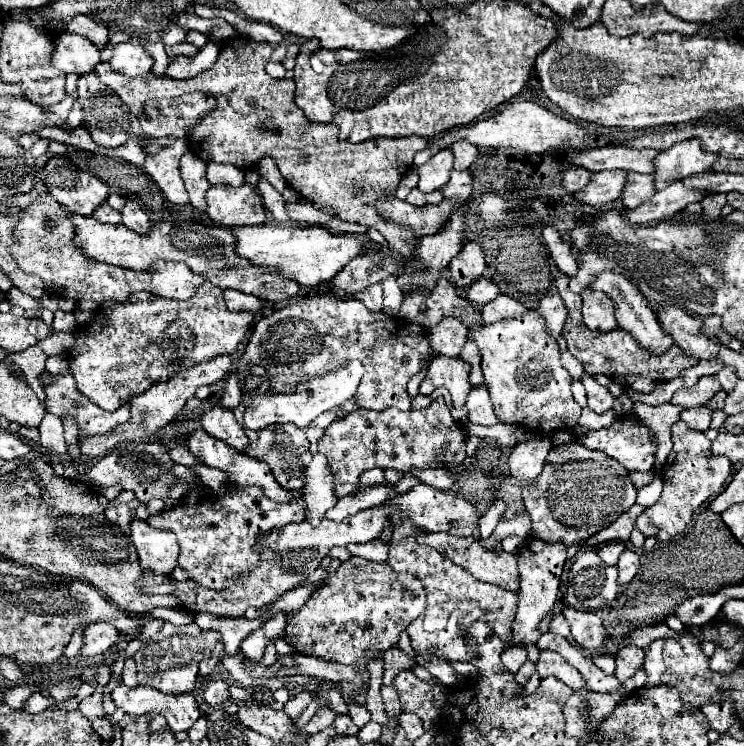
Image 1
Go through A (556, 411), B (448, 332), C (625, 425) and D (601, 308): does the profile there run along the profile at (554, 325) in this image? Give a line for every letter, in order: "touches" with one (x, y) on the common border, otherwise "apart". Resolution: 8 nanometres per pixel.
A: touches (544, 324)
B: apart
C: apart
D: apart

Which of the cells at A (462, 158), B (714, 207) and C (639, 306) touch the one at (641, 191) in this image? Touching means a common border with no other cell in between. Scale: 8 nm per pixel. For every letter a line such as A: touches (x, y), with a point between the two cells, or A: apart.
A: apart
B: apart
C: apart

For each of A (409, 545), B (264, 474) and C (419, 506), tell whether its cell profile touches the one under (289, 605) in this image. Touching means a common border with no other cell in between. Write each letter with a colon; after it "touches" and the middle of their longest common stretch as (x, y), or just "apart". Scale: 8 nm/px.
A: apart
B: apart
C: touches (282, 595)

